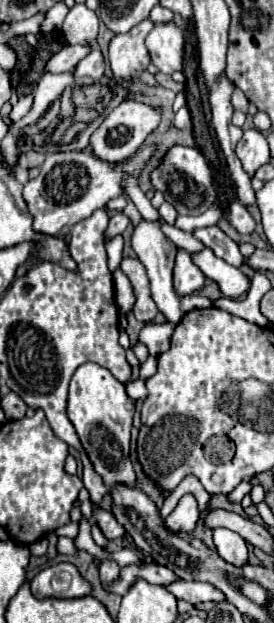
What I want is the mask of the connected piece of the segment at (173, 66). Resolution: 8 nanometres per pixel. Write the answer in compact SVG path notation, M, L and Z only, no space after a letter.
M156 24L146 38L150 58L164 74L172 74L184 68L184 34L174 24Z

